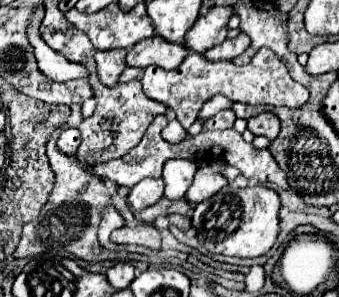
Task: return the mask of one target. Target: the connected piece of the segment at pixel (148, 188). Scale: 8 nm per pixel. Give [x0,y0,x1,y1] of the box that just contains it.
[128,179,164,211]

